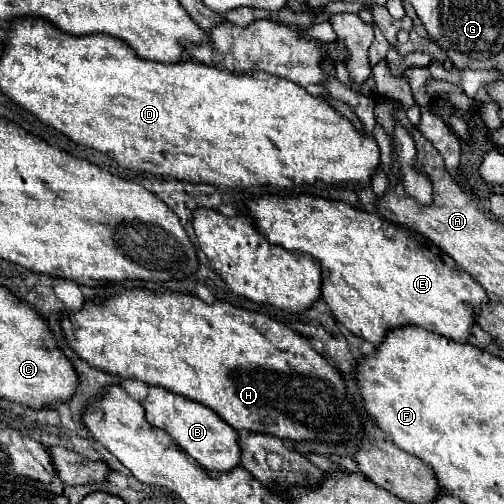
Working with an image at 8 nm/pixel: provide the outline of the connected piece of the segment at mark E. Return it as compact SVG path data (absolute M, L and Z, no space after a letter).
M263 196L247 200L247 212L253 216L255 228L273 244L289 252L305 252L319 260L323 270L323 300L331 306L335 318L355 336L379 346L389 330L401 326L423 326L429 332L441 334L455 342L467 342L475 326L477 310L489 302L489 296L479 282L459 270L455 260L441 254L441 250L421 234L401 228L377 214L363 212L345 202L325 200L319 196Z

